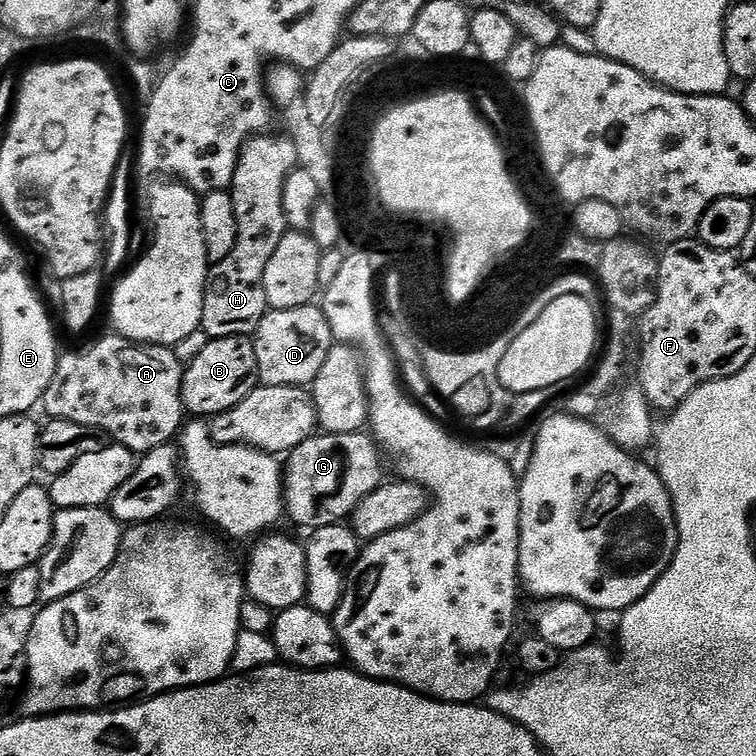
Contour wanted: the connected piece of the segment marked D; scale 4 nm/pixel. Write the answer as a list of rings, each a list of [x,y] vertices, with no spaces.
[[[311,303],[294,310],[271,309],[256,327],[254,343],[260,384],[302,388],[312,385],[314,378],[318,378],[318,370],[322,370],[326,354],[330,354],[334,337],[323,307]]]

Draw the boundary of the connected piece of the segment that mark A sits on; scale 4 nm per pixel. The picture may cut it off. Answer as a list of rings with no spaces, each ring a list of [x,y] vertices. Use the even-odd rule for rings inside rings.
[[[107,334],[93,342],[81,352],[68,352],[56,361],[54,378],[42,401],[42,408],[53,420],[69,420],[82,426],[102,430],[112,437],[115,443],[128,448],[131,452],[143,454],[158,446],[169,443],[181,431],[186,420],[182,402],[182,378],[185,365],[181,364],[175,351],[157,344],[145,346],[135,344],[124,336]]]

